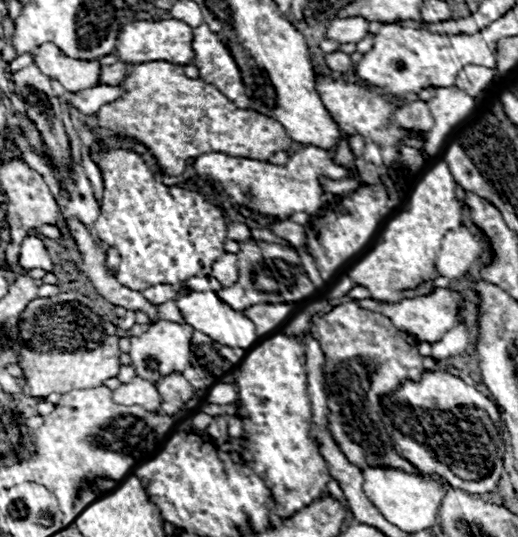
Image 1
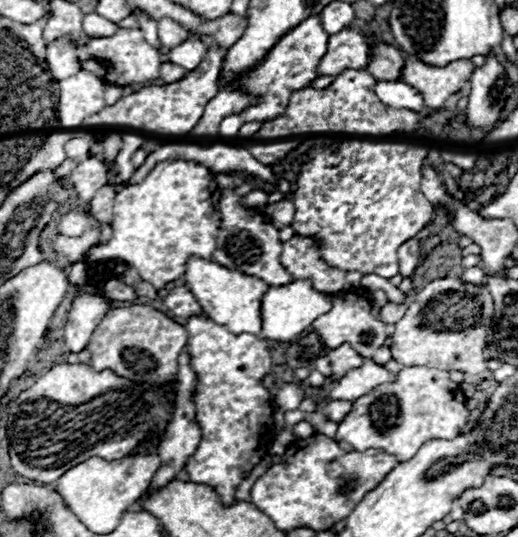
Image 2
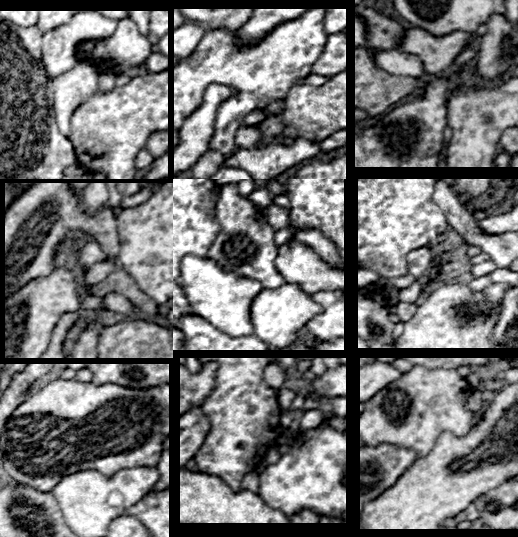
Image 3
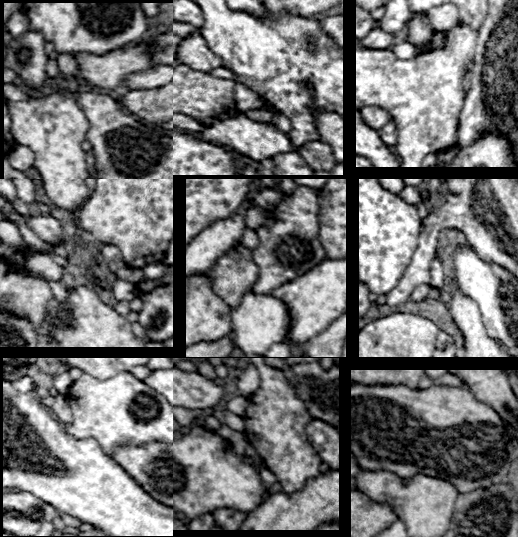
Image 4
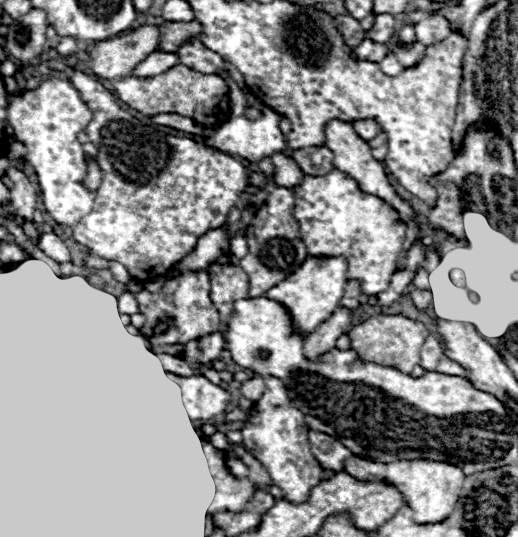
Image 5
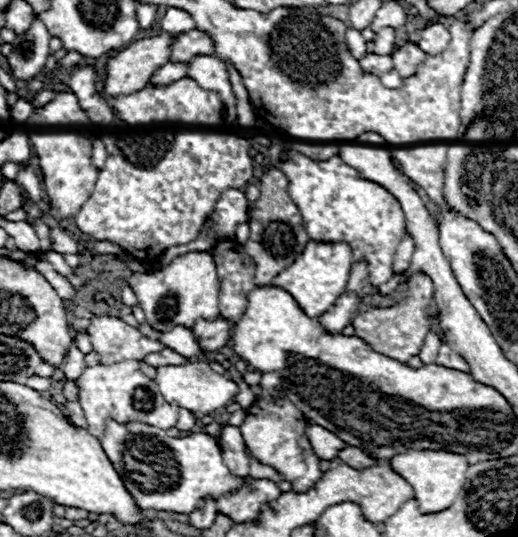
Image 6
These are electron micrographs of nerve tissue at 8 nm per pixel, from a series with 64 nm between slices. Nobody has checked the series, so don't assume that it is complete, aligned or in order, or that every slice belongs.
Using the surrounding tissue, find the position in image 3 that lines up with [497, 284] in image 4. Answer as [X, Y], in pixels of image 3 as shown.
[36, 291]

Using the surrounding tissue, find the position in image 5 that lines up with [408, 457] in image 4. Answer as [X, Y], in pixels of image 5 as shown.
[408, 445]

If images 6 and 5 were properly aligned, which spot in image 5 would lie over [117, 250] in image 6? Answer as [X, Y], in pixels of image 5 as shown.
[117, 264]

